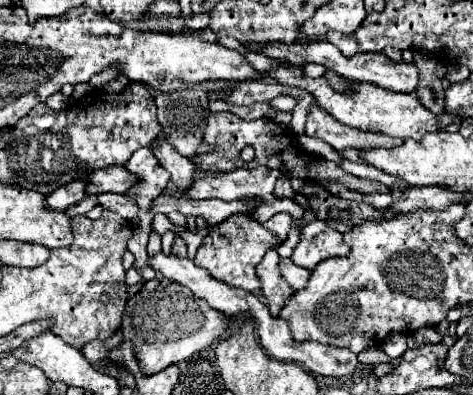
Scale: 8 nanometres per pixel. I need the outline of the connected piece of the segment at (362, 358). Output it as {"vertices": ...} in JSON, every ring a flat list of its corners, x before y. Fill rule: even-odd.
{"vertices":[[369,348,359,354,359,362,361,364,379,364,379,362,385,362,385,354,381,352,381,348]]}

